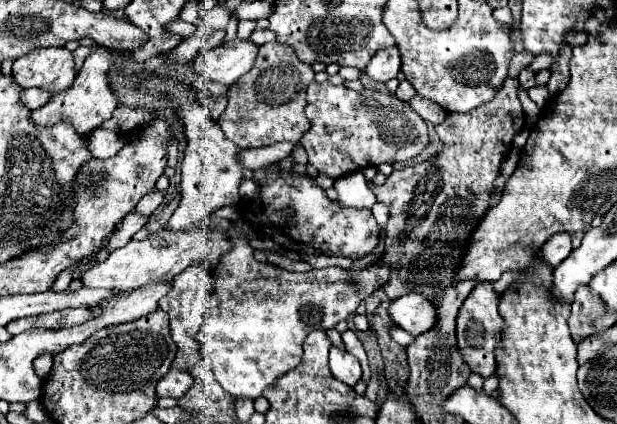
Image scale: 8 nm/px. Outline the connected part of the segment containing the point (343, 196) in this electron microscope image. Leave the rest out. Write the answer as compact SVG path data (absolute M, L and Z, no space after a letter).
M355 170L351 174L345 174L341 178L335 180L333 184L335 192L337 192L337 202L341 206L351 206L351 208L371 208L377 200L375 194L369 190L365 176Z

